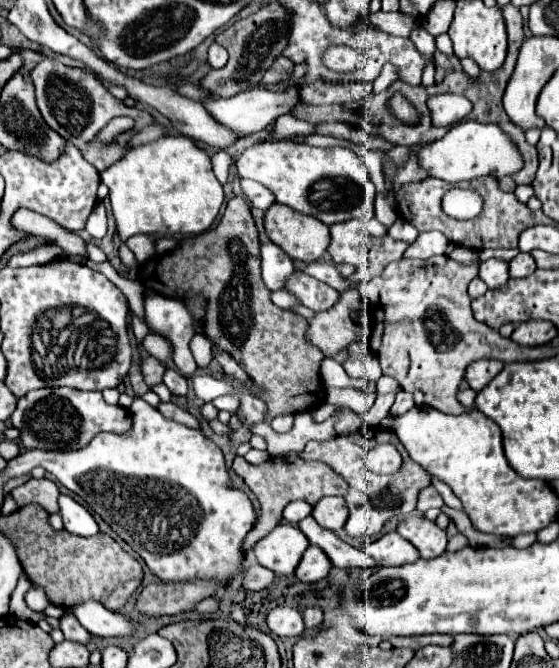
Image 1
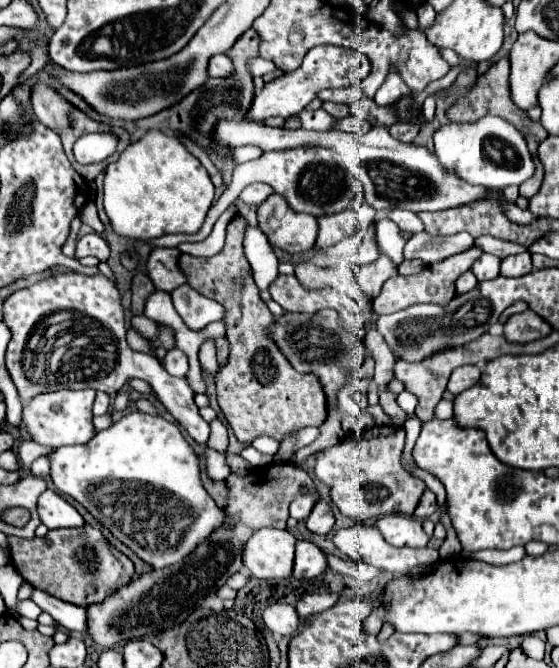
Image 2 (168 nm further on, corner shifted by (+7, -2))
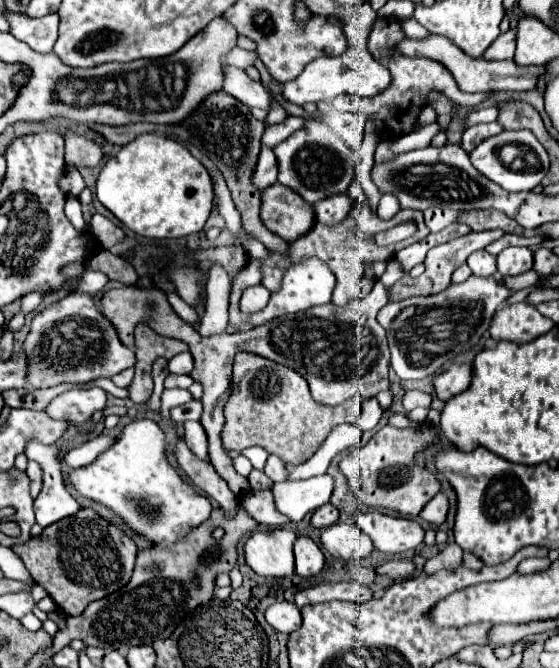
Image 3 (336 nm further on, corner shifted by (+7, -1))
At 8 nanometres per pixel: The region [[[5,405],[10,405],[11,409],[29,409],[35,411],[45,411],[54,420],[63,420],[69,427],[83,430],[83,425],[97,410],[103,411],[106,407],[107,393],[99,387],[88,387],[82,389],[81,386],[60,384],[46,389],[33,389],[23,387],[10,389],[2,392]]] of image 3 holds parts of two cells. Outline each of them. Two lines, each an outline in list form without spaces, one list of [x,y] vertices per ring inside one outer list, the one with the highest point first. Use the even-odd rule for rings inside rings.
[[[60,384],[46,389],[23,387],[5,390],[2,395],[5,405],[10,405],[11,409],[44,411],[53,398],[72,388],[76,388],[76,385]]]
[[[76,386],[76,388],[68,389],[66,392],[53,398],[44,411],[54,420],[63,420],[68,423],[69,427],[83,430],[83,425],[92,419],[91,416],[93,416],[94,412],[104,410],[107,401],[106,396],[107,393],[105,393],[105,390],[102,390],[102,388],[88,387],[82,389],[81,386]]]

